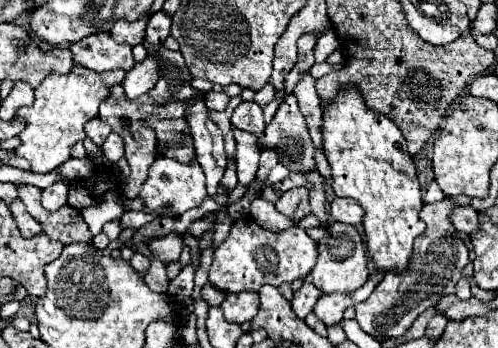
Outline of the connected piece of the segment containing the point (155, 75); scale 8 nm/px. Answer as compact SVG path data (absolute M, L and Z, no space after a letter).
M147 53L147 57L135 63L123 79L127 99L137 99L139 95L149 93L151 87L155 87L155 79L159 79L159 57L155 53Z

